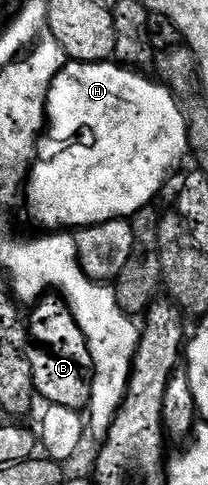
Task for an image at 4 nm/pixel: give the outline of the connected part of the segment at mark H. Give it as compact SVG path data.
M73 60L67 61L66 65L63 66L61 72L57 74L56 77L52 80L52 88L48 92L48 100L46 101L46 120L48 123L48 134L50 130L50 134L55 138L58 142L71 142L71 146L67 148L67 150L58 150L54 155L51 156L50 162L41 162L41 160L35 161L33 163L32 169L28 175L28 181L24 186L24 202L26 198L26 202L30 205L30 210L35 214L36 217L39 218L40 221L43 222L47 227L45 228L50 232L58 232L63 228L70 228L66 226L74 226L73 228L81 228L84 226L95 226L96 224L100 224L101 222L107 222L108 220L112 220L113 218L125 218L129 219L131 216L138 213L138 211L143 210L145 206L151 205L155 200L154 197L157 196L158 193L162 190L162 185L166 182L166 177L169 176L170 173L174 170L174 165L177 164L178 161L181 160L182 157L187 157L188 154L188 143L186 141L186 121L184 120L184 116L182 115L182 110L178 106L178 101L174 98L174 94L170 91L167 86L163 86L161 81L155 80L153 77L145 78L145 73L139 72L134 68L127 68L125 65L119 64L114 60L107 60L104 62L76 62Z

